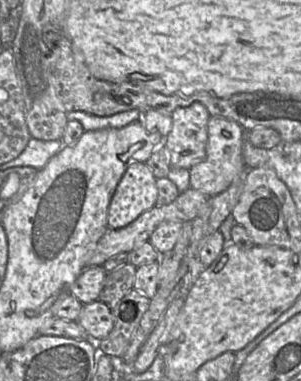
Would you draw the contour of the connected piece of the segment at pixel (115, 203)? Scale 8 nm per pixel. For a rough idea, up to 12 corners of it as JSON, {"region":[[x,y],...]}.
{"region":[[145,163],[126,169],[110,201],[109,228],[124,228],[157,204]]}

